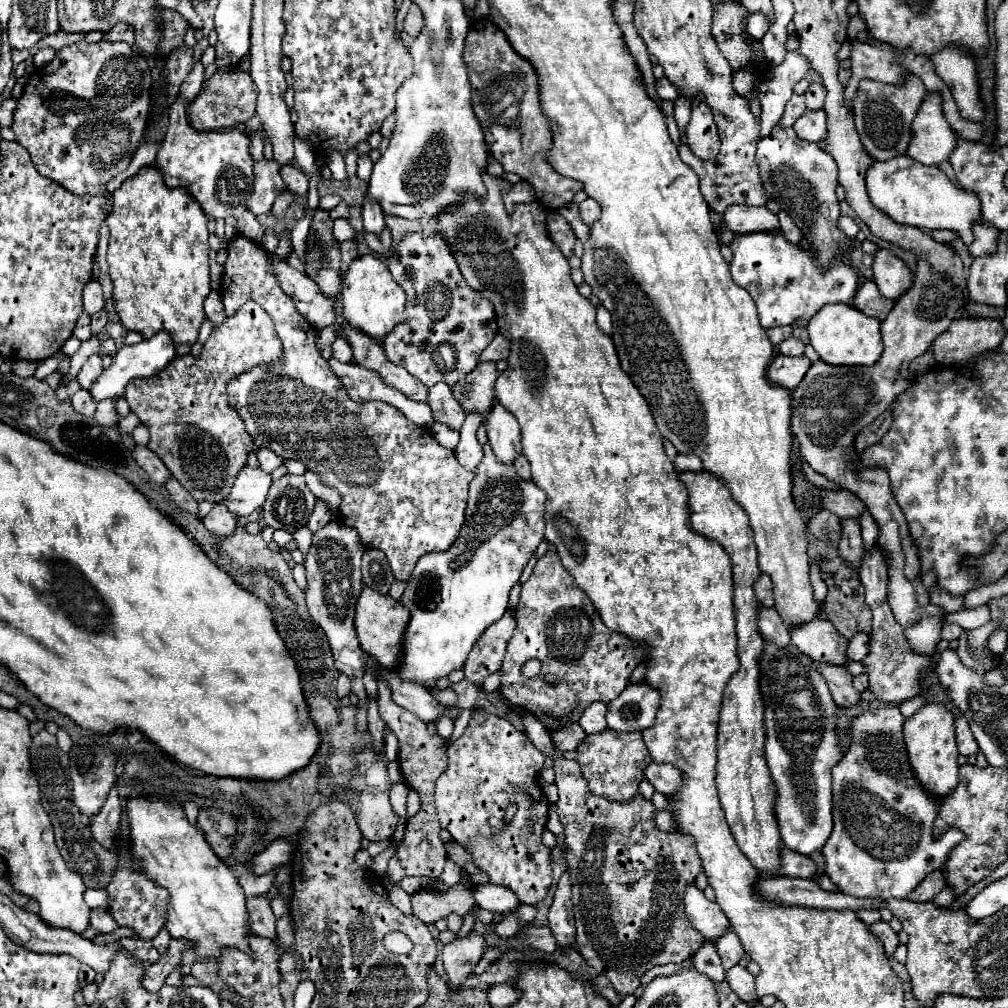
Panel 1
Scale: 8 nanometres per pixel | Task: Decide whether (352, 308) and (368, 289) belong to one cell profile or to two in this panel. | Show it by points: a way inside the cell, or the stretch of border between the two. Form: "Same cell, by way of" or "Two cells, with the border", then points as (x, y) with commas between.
Same cell, by way of (356, 296)

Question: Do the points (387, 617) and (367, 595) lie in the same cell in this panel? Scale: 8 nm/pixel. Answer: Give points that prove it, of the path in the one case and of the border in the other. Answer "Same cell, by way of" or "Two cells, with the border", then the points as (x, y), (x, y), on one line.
Same cell, by way of (382, 617)

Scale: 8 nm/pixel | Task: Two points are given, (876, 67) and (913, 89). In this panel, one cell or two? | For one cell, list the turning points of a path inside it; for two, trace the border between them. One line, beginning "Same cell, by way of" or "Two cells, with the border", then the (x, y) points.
Two cells, with the border (850, 104), (857, 93), (861, 80), (869, 79), (883, 84), (902, 86), (910, 73)

